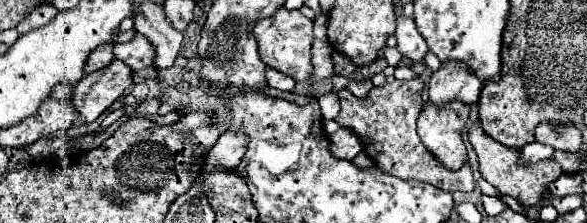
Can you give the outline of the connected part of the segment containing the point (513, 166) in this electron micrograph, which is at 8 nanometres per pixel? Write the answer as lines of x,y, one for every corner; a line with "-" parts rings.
479,125
473,127
469,131
469,141
473,145
473,149
477,151
477,159
479,159
479,171
481,175
499,191
499,193
507,193
511,197
515,197
523,207
535,207
543,201
543,195
549,187
549,183
557,181
561,177
561,167
557,163
553,163
551,159
539,161
535,165
519,165
517,157
519,151
513,151
509,147
503,147
501,143
493,141

